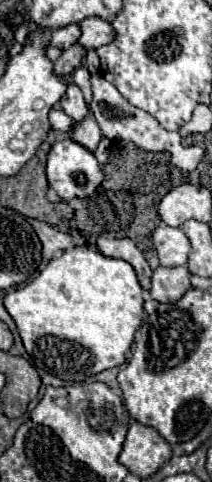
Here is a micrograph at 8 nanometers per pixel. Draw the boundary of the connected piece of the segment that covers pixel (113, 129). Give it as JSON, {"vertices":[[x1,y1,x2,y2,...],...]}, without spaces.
{"vertices":[[98,71,92,73,90,77,90,87,92,87,92,103,90,103,90,111,94,115,94,119,98,121,102,133,108,139,124,139,124,141,132,141,136,143,136,147,144,149,144,151,172,151,174,147,180,147,180,133,172,133,160,127,160,123,148,115,146,111,130,105,120,93,118,89,108,83]]}

